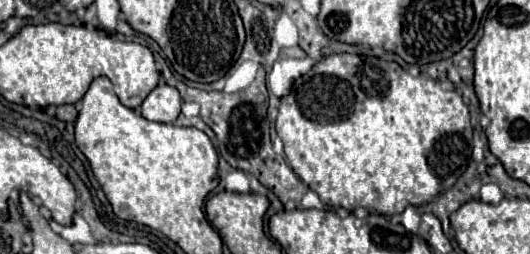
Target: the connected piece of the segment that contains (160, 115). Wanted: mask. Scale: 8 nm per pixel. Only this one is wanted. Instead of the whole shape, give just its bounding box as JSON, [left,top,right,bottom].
[140,83,182,123]

